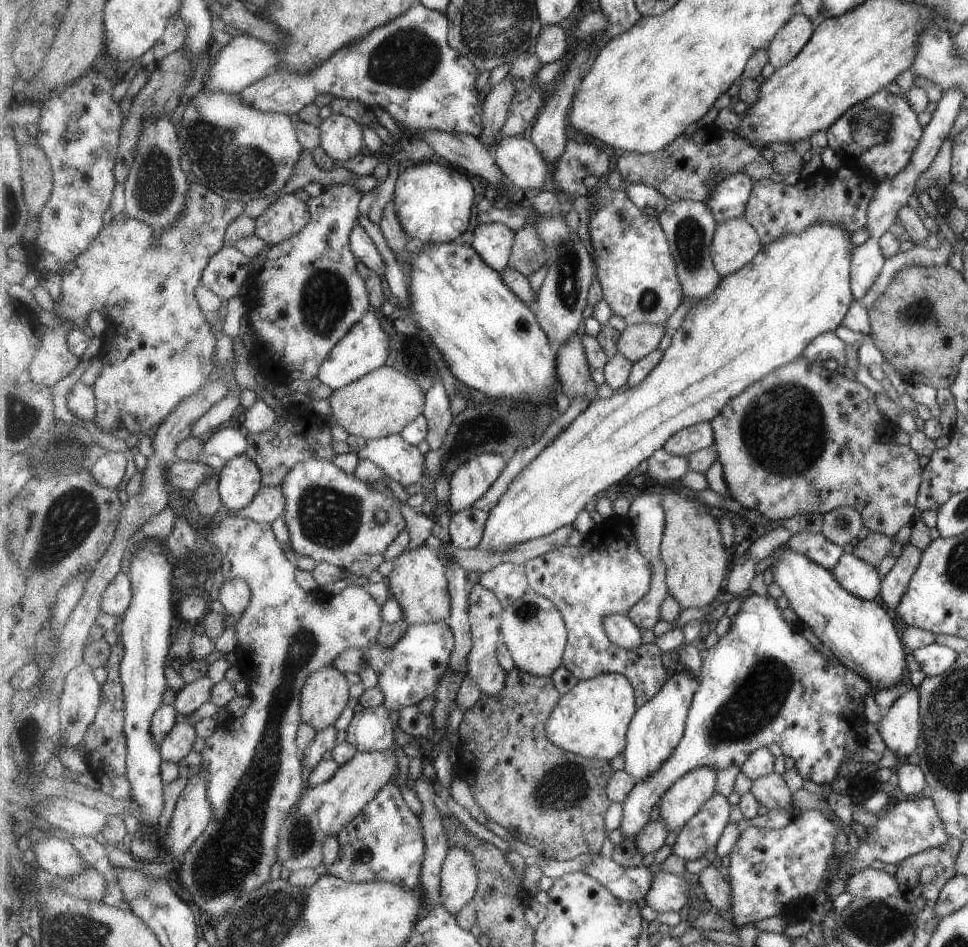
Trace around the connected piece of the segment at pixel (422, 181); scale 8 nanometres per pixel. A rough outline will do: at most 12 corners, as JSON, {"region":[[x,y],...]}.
{"region":[[416,163],[394,203],[409,238],[472,232],[475,190],[451,165]]}

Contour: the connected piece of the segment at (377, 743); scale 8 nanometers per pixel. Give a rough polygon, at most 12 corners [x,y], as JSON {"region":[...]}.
{"region":[[381,707],[363,710],[347,728],[358,751],[395,745],[395,724]]}

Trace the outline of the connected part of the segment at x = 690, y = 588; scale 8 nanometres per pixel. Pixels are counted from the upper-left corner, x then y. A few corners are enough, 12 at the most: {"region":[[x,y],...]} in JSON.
{"region":[[664,495],[661,556],[686,608],[724,590],[734,556],[705,504]]}

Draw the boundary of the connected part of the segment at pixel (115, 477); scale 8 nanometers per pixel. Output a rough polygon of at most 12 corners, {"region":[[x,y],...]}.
{"region":[[107,451],[90,468],[101,486],[119,488],[127,456]]}

